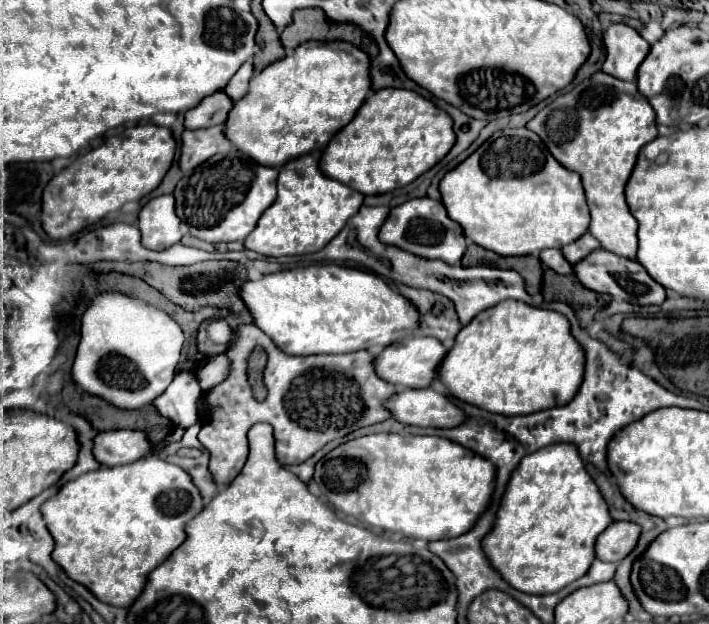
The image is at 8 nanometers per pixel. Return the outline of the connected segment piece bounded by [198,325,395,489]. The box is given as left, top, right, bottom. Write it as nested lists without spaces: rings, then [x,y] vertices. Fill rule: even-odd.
[[[239,325],[235,329],[235,341],[225,355],[231,363],[229,375],[219,385],[203,393],[211,415],[209,425],[203,425],[198,434],[201,445],[209,451],[209,471],[219,489],[227,487],[243,469],[249,453],[247,432],[259,421],[273,425],[275,439],[285,443],[285,465],[297,465],[309,459],[325,443],[391,417],[383,407],[383,401],[395,393],[395,387],[391,383],[383,383],[383,379],[375,375],[371,367],[373,355],[369,351],[293,357],[279,351],[279,347],[275,347],[255,325]],[[253,345],[261,345],[267,353],[267,399],[261,403],[253,399],[247,379],[231,379],[239,375],[247,377],[243,371],[245,367],[241,365],[245,359],[237,359],[237,353],[253,351]]]

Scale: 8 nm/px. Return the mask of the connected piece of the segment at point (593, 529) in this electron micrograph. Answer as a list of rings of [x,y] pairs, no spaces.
[[[557,443],[527,455],[523,463],[515,467],[501,497],[501,505],[495,513],[493,527],[481,541],[481,549],[491,561],[491,567],[503,579],[507,579],[511,587],[535,595],[555,593],[579,579],[583,573],[587,573],[587,567],[595,559],[595,535],[599,535],[599,531],[603,531],[607,523],[611,523],[607,503],[603,501],[589,473],[585,471],[585,465],[579,459],[575,445]]]

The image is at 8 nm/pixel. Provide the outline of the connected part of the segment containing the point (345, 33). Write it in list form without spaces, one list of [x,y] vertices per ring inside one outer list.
[[[297,9],[293,13],[293,23],[281,33],[281,43],[289,49],[295,49],[305,41],[347,41],[365,51],[371,59],[379,53],[375,43],[371,43],[371,37],[363,35],[359,27],[329,23],[321,9]]]

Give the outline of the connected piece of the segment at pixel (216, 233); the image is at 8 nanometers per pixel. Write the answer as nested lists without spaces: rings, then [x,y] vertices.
[[[235,149],[203,161],[199,167],[183,175],[173,191],[175,213],[181,219],[181,233],[189,233],[209,243],[243,241],[255,229],[263,211],[275,201],[277,173],[275,167],[259,165]]]

